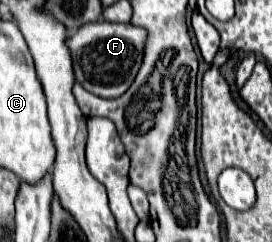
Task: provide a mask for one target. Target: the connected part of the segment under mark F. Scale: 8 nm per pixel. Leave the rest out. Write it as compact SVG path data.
M108 20L84 24L74 36L68 38L76 82L80 82L88 92L100 98L122 96L130 88L142 66L146 38L146 30L134 24L114 24Z

